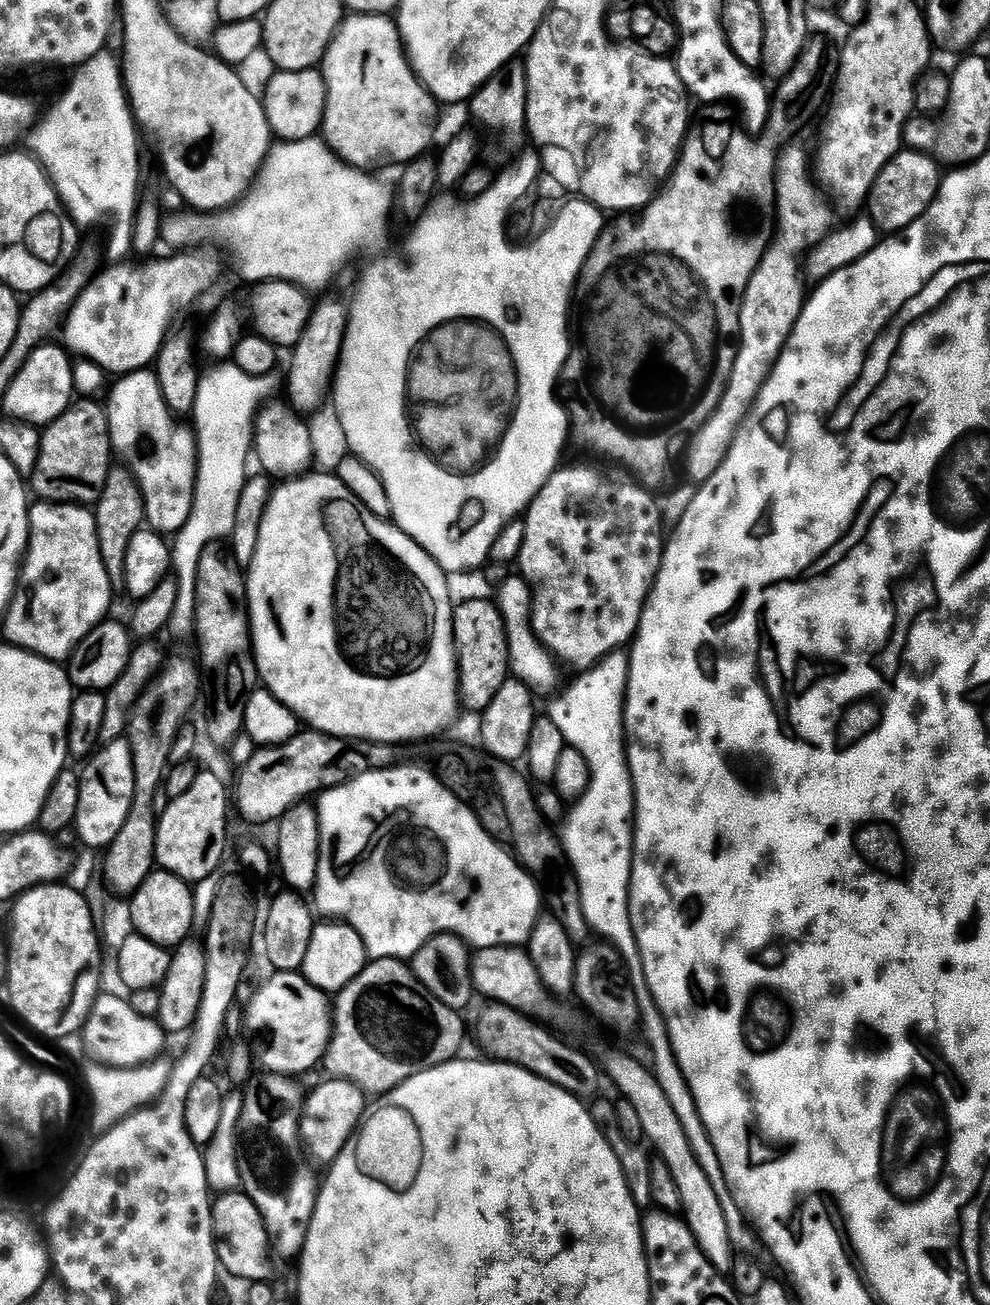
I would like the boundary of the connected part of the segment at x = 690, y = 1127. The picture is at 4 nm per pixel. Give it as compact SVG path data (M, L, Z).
M624 650L611 652L609 656L596 663L593 668L581 671L577 675L580 677L569 688L567 685L558 696L558 700L572 707L572 724L576 727L577 741L575 740L575 743L580 746L592 744L592 756L590 752L592 781L588 789L584 791L583 796L571 805L566 816L566 825L568 824L569 830L572 831L570 863L576 873L576 880L580 883L582 906L588 919L589 929L593 933L601 932L604 935L601 937L607 943L616 947L624 960L624 968L630 977L630 983L640 1007L640 1024L642 1029L644 1028L645 1038L648 1039L648 1048L652 1051L650 1067L656 1074L658 1086L662 1086L663 1092L666 1093L666 1099L669 1100L670 1106L674 1106L678 1119L682 1121L682 1130L686 1130L686 1138L690 1138L690 1146L698 1158L698 1163L702 1165L702 1171L706 1174L706 1178L710 1178L710 1183L714 1185L714 1190L718 1194L718 1202L722 1206L722 1214L726 1214L726 1226L730 1230L733 1247L738 1250L752 1250L752 1247L758 1244L757 1237L754 1235L753 1229L750 1227L743 1210L738 1206L738 1202L722 1174L722 1162L718 1162L718 1154L710 1142L710 1134L698 1114L694 1094L682 1074L682 1066L678 1066L678 1058L675 1050L672 1049L664 1016L658 1010L658 1006L654 1002L654 994L650 994L650 986L646 982L646 974L642 966L642 954L638 950L638 942L634 938L634 930L628 913L628 887L632 877L632 837L634 835L634 813L636 811L636 795L632 789L632 775L628 769L628 745L624 734L624 695L628 692L628 657L629 653Z

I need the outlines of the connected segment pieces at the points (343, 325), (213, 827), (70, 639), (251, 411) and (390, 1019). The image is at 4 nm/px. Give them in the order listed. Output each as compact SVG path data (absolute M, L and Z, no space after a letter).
M324 300L313 307L312 317L302 338L298 338L296 347L291 349L288 376L286 372L286 400L297 413L313 414L323 408L329 399L347 329L348 310L343 303L340 305L336 300Z
M200 770L190 790L181 797L174 797L163 805L156 821L156 864L163 871L174 874L189 882L197 882L215 872L221 871L224 860L224 847L228 844L228 804L230 808L230 788L224 785L220 776Z
M36 502L29 507L28 514L34 514L34 526L28 526L34 528L34 538L28 538L28 544L34 544L34 552L26 555L32 560L30 564L36 564L30 568L46 568L48 572L48 566L54 564L56 576L54 580L46 580L48 584L42 584L46 588L42 588L42 596L36 598L36 602L48 602L44 608L36 606L34 610L30 606L32 600L14 593L8 612L2 617L3 639L14 648L25 648L27 652L47 660L64 662L97 626L104 623L109 615L114 589L106 574L106 566L98 562L98 554L102 554L102 550L98 550L98 540L94 540L94 536L98 536L96 517L87 507L56 510L55 502Z
M220 362L209 372L205 371L198 382L198 398L190 413L191 419L196 419L194 431L196 434L196 458L198 461L195 484L195 500L191 504L190 518L186 526L175 535L172 542L172 570L178 586L178 599L175 608L178 612L187 606L188 611L195 611L197 598L197 570L201 561L202 550L206 546L231 537L238 512L238 499L248 477L248 455L253 455L253 440L256 436L256 418L276 395L276 387L281 387L282 376L279 371L273 371L265 376L246 374L246 370L238 370L231 362Z
M372 984L372 988L364 988L360 996L356 996L356 1004L352 1004L352 1032L344 1032L340 1036L340 1027L333 1023L332 1041L324 1051L322 1068L334 1080L345 1080L354 1083L365 1094L379 1098L385 1092L392 1092L402 1082L414 1078L414 1074L422 1074L431 1068L449 1064L461 1055L460 1047L466 1036L466 1020L463 1020L457 1009L446 1006L429 988L424 991L424 1012L420 1008L412 1008L412 1004L404 1004L396 992L388 992L388 988L380 988L380 984Z

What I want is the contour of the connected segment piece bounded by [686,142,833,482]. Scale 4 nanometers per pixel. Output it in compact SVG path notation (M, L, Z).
M796 143L785 144L776 158L778 231L768 245L768 253L750 278L744 300L740 304L740 334L728 385L712 417L688 441L687 479L692 482L709 480L727 458L736 431L751 412L752 404L767 382L772 367L784 352L784 347L788 345L790 334L804 309L806 291L800 285L799 276L802 276L802 270L801 267L799 270L797 261L799 258L801 261L805 253L822 243L833 227L833 213L826 207L810 177L809 153L807 156L803 146Z

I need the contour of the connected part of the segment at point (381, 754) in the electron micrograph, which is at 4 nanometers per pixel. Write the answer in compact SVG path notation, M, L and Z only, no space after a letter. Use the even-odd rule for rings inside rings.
M304 730L284 744L275 748L260 748L241 765L239 776L234 784L234 804L238 806L243 818L254 823L264 824L276 822L288 812L296 803L301 803L308 795L326 788L347 785L353 778L364 772L377 772L380 768L398 768L405 763L399 747L394 744L357 743L351 744L348 740L327 736L321 732Z

